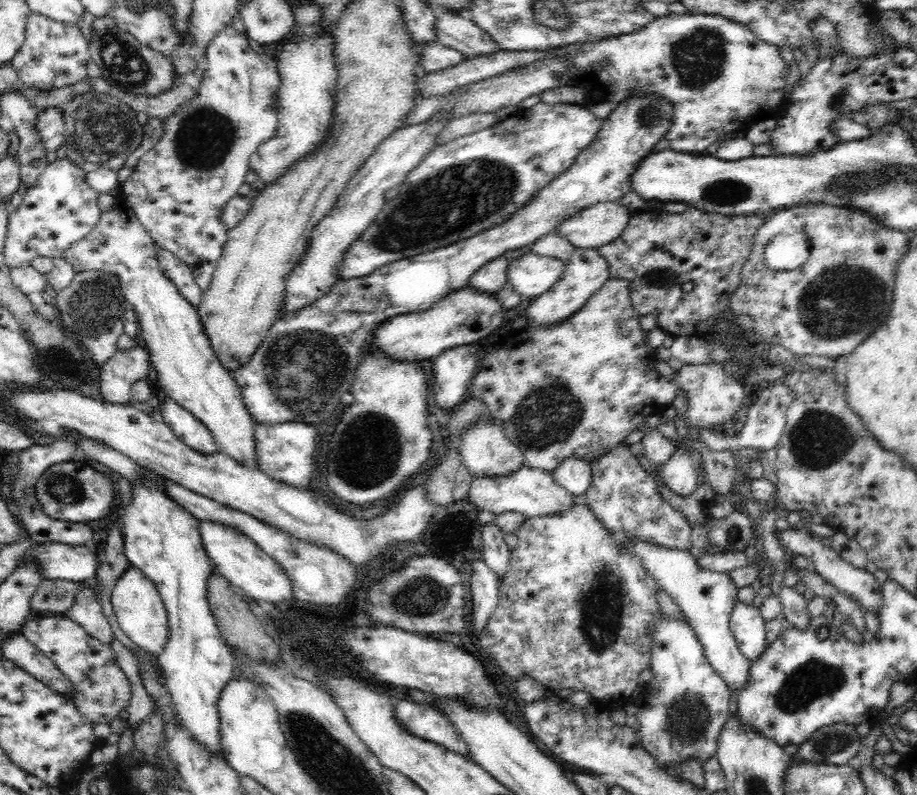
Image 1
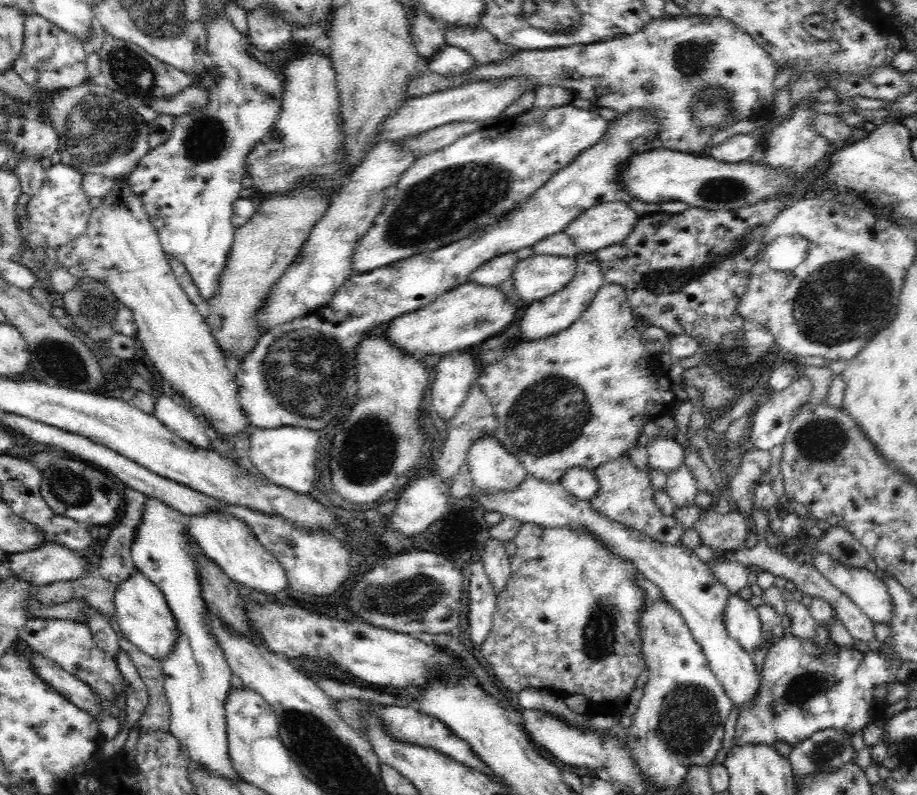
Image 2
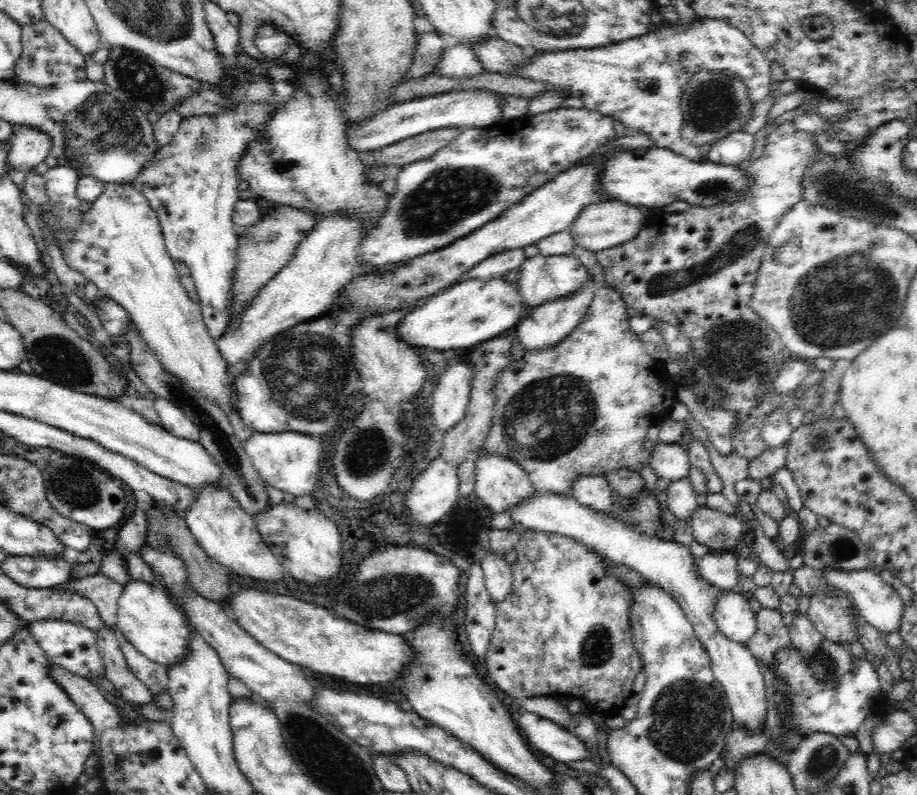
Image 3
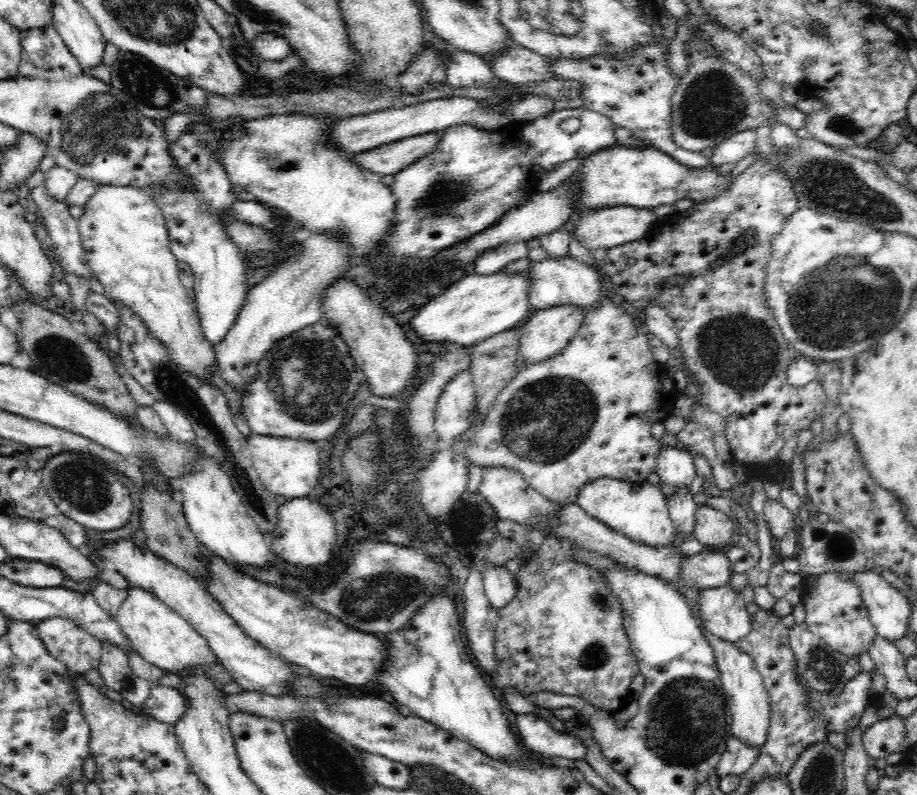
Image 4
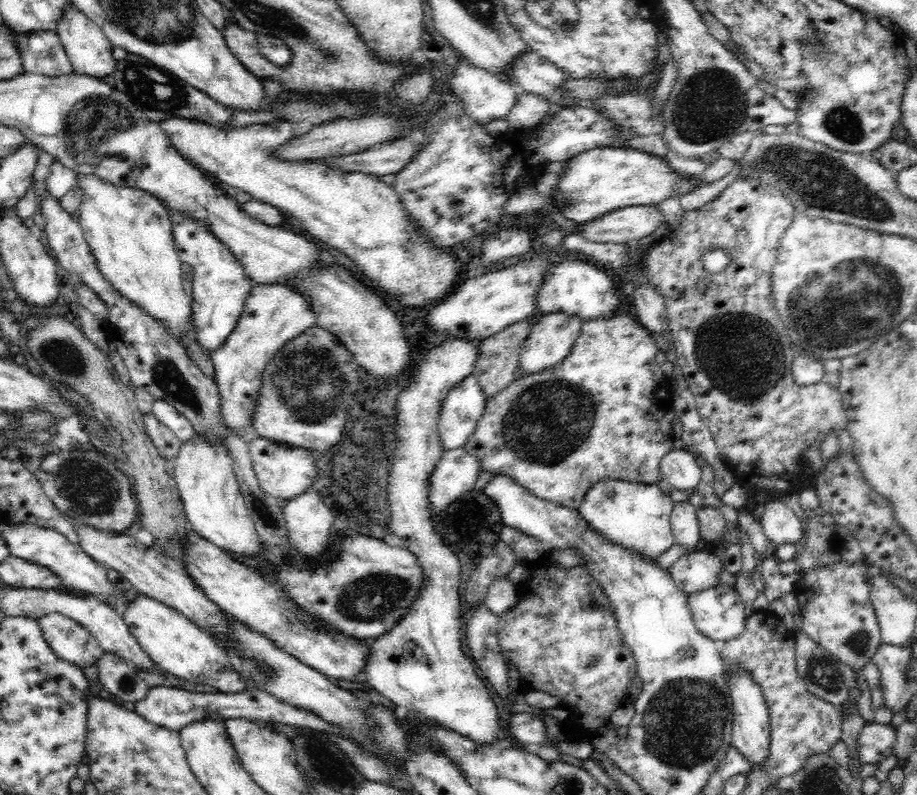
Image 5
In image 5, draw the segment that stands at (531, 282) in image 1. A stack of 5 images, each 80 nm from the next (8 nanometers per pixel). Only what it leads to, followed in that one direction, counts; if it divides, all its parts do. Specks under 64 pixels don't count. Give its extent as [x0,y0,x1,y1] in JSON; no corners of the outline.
[536,259,619,321]

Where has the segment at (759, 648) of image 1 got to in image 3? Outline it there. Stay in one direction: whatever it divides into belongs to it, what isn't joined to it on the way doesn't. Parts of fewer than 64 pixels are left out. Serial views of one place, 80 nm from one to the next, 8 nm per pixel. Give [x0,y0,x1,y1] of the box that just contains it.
[713,592,758,645]

